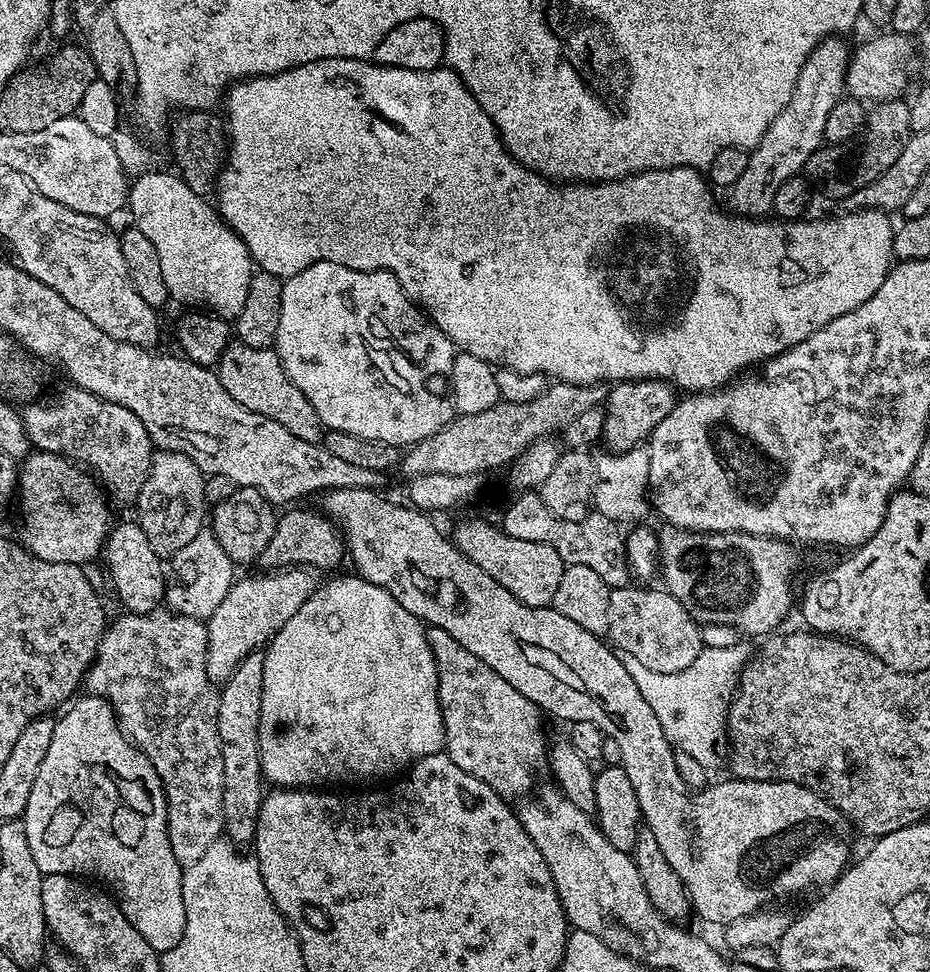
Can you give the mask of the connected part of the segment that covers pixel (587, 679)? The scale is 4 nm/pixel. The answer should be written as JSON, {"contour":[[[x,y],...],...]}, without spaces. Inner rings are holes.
{"contour":[[[332,488],[323,497],[323,500],[323,515],[327,516],[340,529],[347,555],[350,557],[350,564],[352,560],[353,566],[356,567],[353,569],[363,580],[370,581],[374,586],[382,586],[390,594],[394,594],[394,598],[398,598],[398,602],[402,602],[402,606],[406,606],[406,610],[410,610],[410,614],[414,614],[419,620],[424,621],[425,625],[446,630],[446,634],[450,634],[450,638],[462,642],[462,646],[466,646],[466,650],[470,650],[470,654],[474,654],[474,658],[486,662],[486,666],[490,666],[490,670],[494,670],[494,674],[502,674],[502,678],[506,678],[506,682],[510,682],[510,686],[514,686],[514,690],[518,690],[518,694],[530,698],[530,702],[534,702],[541,713],[548,715],[549,712],[550,715],[557,716],[558,719],[564,720],[563,722],[568,724],[594,722],[594,726],[598,726],[598,730],[602,730],[605,738],[613,740],[617,744],[618,750],[621,751],[619,767],[623,768],[626,778],[630,778],[630,786],[634,786],[634,794],[638,798],[643,827],[650,829],[651,833],[654,834],[654,839],[658,841],[663,857],[666,858],[667,862],[670,862],[670,866],[674,868],[678,878],[683,882],[688,899],[691,901],[691,911],[695,915],[700,915],[706,923],[723,926],[734,922],[734,918],[746,918],[750,914],[775,905],[780,902],[776,900],[786,899],[788,892],[804,892],[807,888],[823,889],[837,880],[843,874],[844,869],[848,867],[850,863],[848,855],[852,852],[852,840],[848,837],[848,828],[850,832],[848,817],[843,816],[833,804],[823,800],[817,792],[803,788],[801,784],[785,780],[727,778],[728,780],[722,781],[721,784],[709,783],[706,790],[689,788],[686,782],[682,782],[682,778],[678,774],[676,752],[666,738],[662,725],[658,723],[654,709],[650,707],[650,702],[646,702],[646,698],[642,698],[642,694],[638,691],[638,685],[634,683],[634,678],[630,678],[626,666],[622,666],[619,655],[601,637],[590,634],[590,630],[582,630],[582,626],[576,625],[571,618],[558,614],[556,608],[551,606],[535,608],[534,606],[526,606],[526,602],[518,602],[518,598],[514,598],[514,594],[510,594],[510,590],[506,590],[506,586],[498,586],[498,582],[494,582],[494,578],[490,578],[490,574],[486,574],[486,570],[482,570],[482,566],[474,566],[474,562],[470,562],[470,558],[466,558],[466,554],[457,550],[451,539],[440,533],[440,528],[432,521],[435,519],[431,515],[404,502],[395,504],[394,501],[379,496],[372,488]]]}

